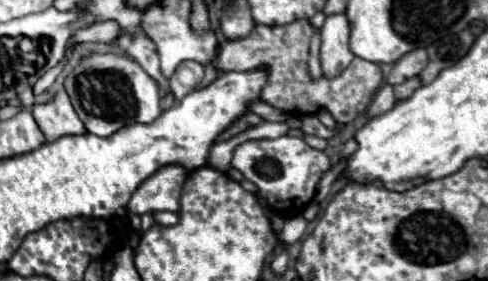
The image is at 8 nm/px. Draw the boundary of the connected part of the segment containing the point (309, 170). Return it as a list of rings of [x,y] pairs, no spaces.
[[[278,137],[244,141],[236,147],[232,167],[236,167],[248,181],[258,187],[258,197],[266,199],[268,207],[284,219],[300,215],[316,195],[320,177],[330,169],[330,159],[324,151],[308,147],[300,137]]]

